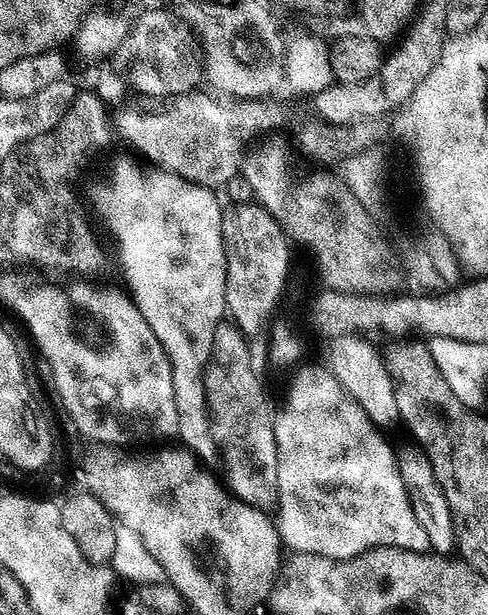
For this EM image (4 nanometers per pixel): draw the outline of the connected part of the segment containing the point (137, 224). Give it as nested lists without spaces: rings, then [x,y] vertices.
[[[130,156],[116,157],[106,172],[106,180],[91,186],[90,208],[118,247],[118,264],[126,279],[125,291],[140,314],[144,314],[144,322],[152,326],[156,338],[164,346],[164,354],[168,354],[168,362],[172,366],[172,394],[176,398],[178,415],[177,439],[203,461],[210,462],[210,459],[215,459],[216,449],[210,436],[204,370],[210,360],[214,331],[218,324],[223,323],[227,311],[225,244],[221,232],[224,208],[214,197],[217,196],[215,189],[205,188],[175,172]]]

